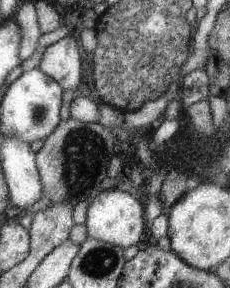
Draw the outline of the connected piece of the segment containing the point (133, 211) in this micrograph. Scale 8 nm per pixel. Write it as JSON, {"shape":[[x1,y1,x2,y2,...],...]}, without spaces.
{"shape":[[116,188,98,191,92,202,88,205,86,213,86,236,100,242,107,242,122,250,137,246,142,237,142,227,144,227,147,213,140,206,140,203,132,195]]}

